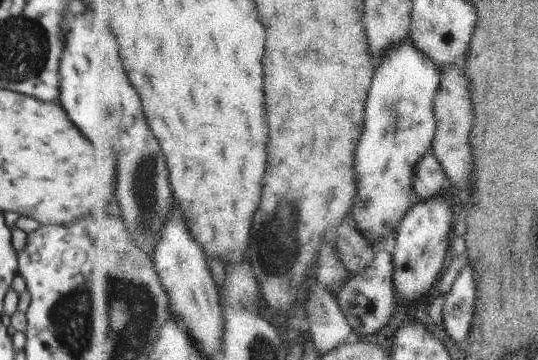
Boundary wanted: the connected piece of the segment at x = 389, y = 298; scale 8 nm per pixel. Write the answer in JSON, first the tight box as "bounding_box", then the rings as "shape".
{"bounding_box":[338,251,400,339],"shape":[[[380,251],[376,260],[370,264],[370,268],[352,278],[348,286],[338,295],[342,310],[351,322],[356,338],[374,339],[375,335],[382,328],[386,328],[394,318],[396,307],[400,303],[396,298],[395,272],[394,253]]]}

